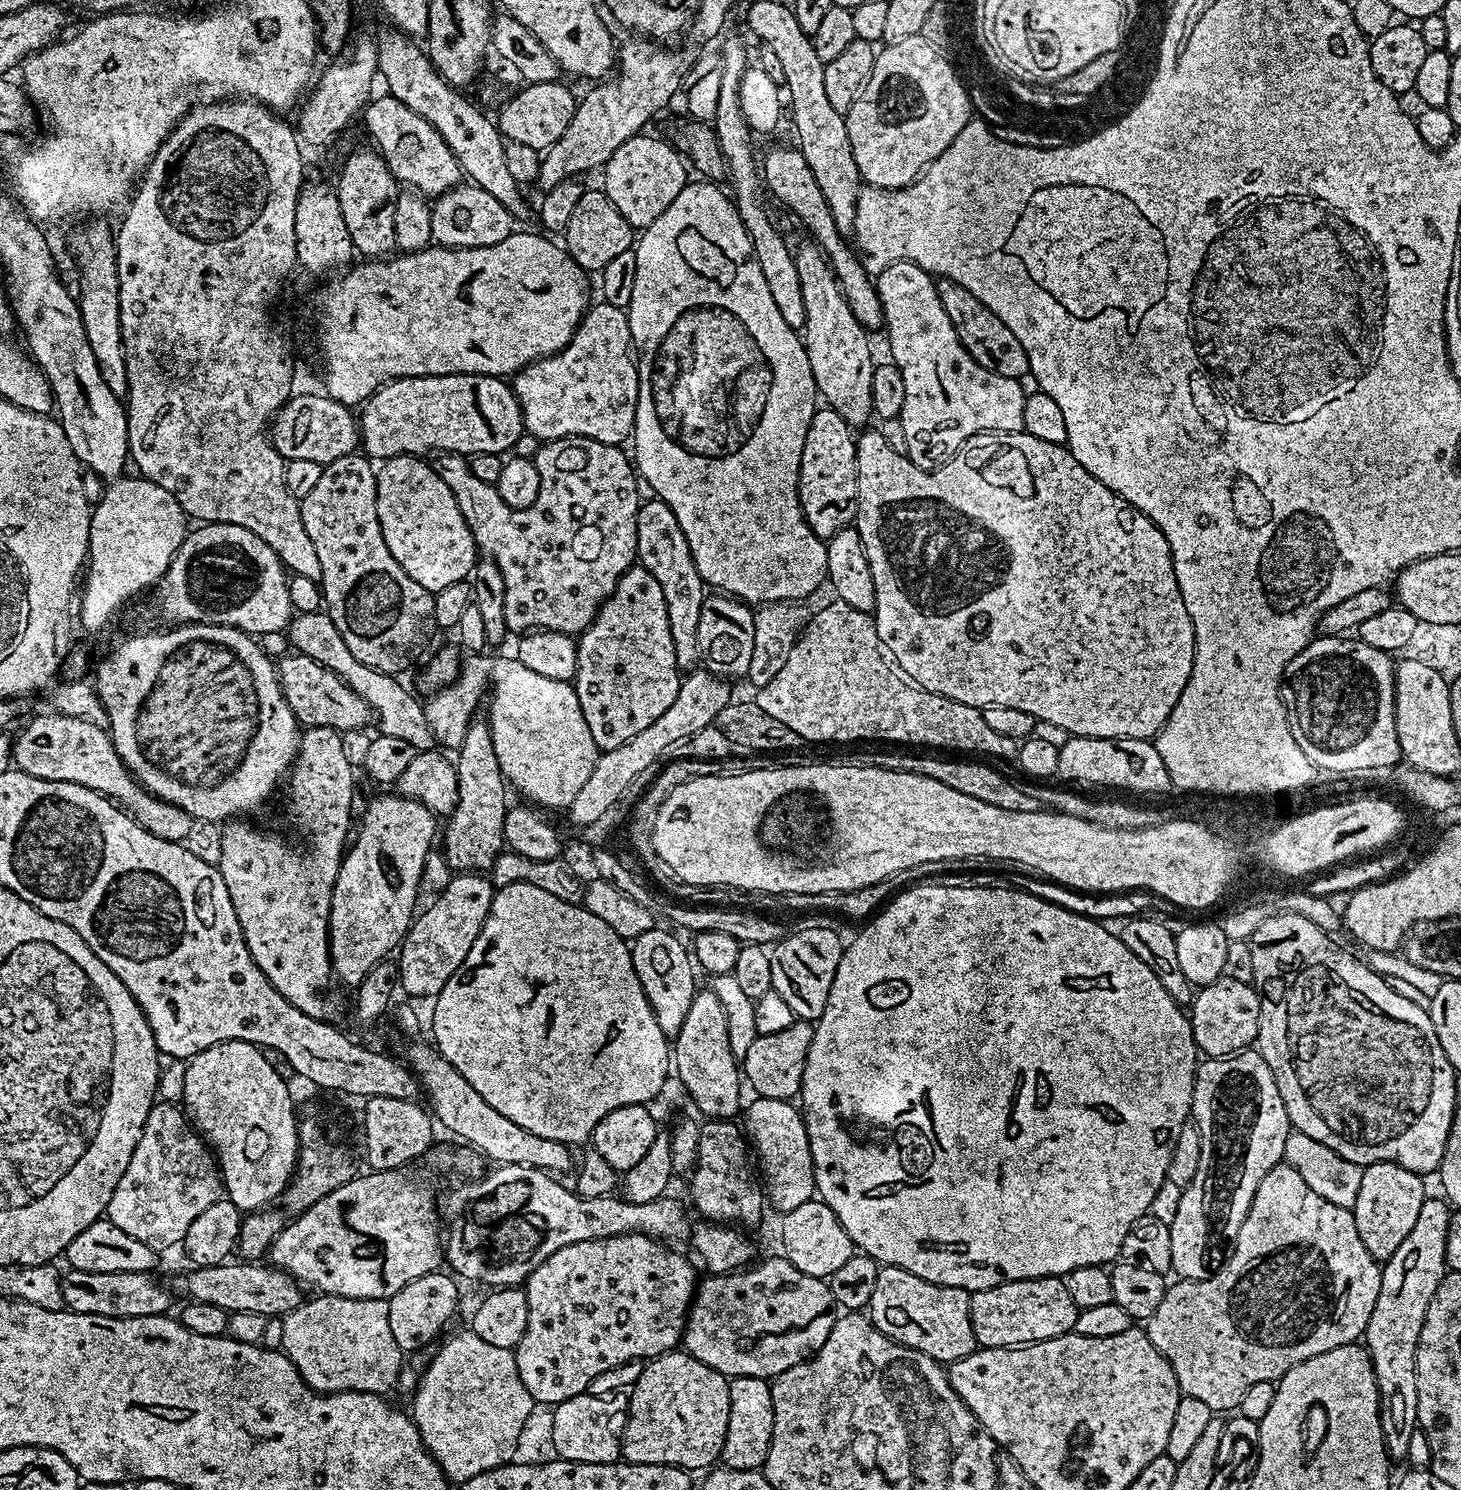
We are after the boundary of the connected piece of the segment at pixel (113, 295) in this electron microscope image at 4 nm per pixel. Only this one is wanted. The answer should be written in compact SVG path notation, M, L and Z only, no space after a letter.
M92 222L84 230L78 230L70 238L70 250L76 255L74 260L80 274L81 290L78 291L78 303L82 314L83 329L86 330L87 342L94 352L98 362L102 380L109 386L112 393L118 397L125 397L128 392L128 375L126 374L125 354L121 342L121 312L120 287L117 280L116 244L113 229L104 222Z

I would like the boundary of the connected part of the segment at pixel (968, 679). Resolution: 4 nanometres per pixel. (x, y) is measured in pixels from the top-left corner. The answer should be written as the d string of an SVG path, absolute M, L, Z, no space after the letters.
M879 430L859 433L856 441L856 477L858 478L858 498L856 499L856 518L854 526L862 538L862 546L866 550L866 562L870 562L870 574L874 574L874 594L876 595L876 607L874 619L878 638L890 646L890 654L926 690L934 694L942 694L954 702L962 702L966 706L974 706L981 710L990 706L1014 706L1014 710L1026 710L1038 720L1054 722L1054 726L1062 726L1073 736L1093 736L1094 738L1110 738L1111 740L1152 740L1162 730L1164 723L1170 718L1178 698L1182 698L1182 690L1186 690L1186 682L1192 673L1194 666L1194 654L1196 653L1196 639L1194 638L1194 622L1190 622L1190 614L1186 614L1186 602L1182 602L1182 594L1178 590L1178 578L1174 578L1174 562L1170 554L1170 546L1162 534L1162 530L1156 528L1156 523L1146 514L1139 512L1130 502L1126 502L1118 494L1114 494L1098 478L1094 478L1080 465L1080 463L1069 454L1067 447L1063 444L1051 444L1042 442L1042 438L1034 438L1030 433L1022 432L979 432L974 434L964 443L956 455L951 456L940 468L926 469L914 466L907 455L894 450L882 438Z

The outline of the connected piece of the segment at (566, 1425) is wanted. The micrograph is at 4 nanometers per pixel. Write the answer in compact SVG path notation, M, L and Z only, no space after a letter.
M586 1391L555 1405L553 1444L559 1459L582 1462L586 1466L617 1463L621 1459L624 1424L628 1421L628 1398L627 1391L613 1392L611 1396L592 1396Z

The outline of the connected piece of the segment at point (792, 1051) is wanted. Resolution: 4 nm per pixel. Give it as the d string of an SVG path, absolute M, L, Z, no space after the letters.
M799 1018L779 1034L756 1036L742 1061L742 1076L747 1087L749 1084L757 1097L795 1101L800 1095L802 1074L806 1070L806 1058L813 1038L813 1021Z

